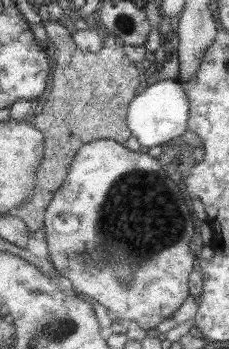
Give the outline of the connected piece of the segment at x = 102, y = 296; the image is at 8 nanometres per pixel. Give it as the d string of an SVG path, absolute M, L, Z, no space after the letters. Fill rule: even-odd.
M112 139L93 140L78 149L63 185L54 193L54 199L47 204L42 231L52 267L59 275L69 279L76 295L91 297L108 310L110 317L126 323L135 321L141 329L154 333L157 323L167 317L171 318L173 311L189 295L187 275L193 269L193 255L187 247L193 235L191 215L183 203L177 185L167 179L165 171L157 165L157 161L142 152L130 151L123 143ZM65 213L75 215L79 221L77 229L71 233L59 233L51 226L55 219Z

